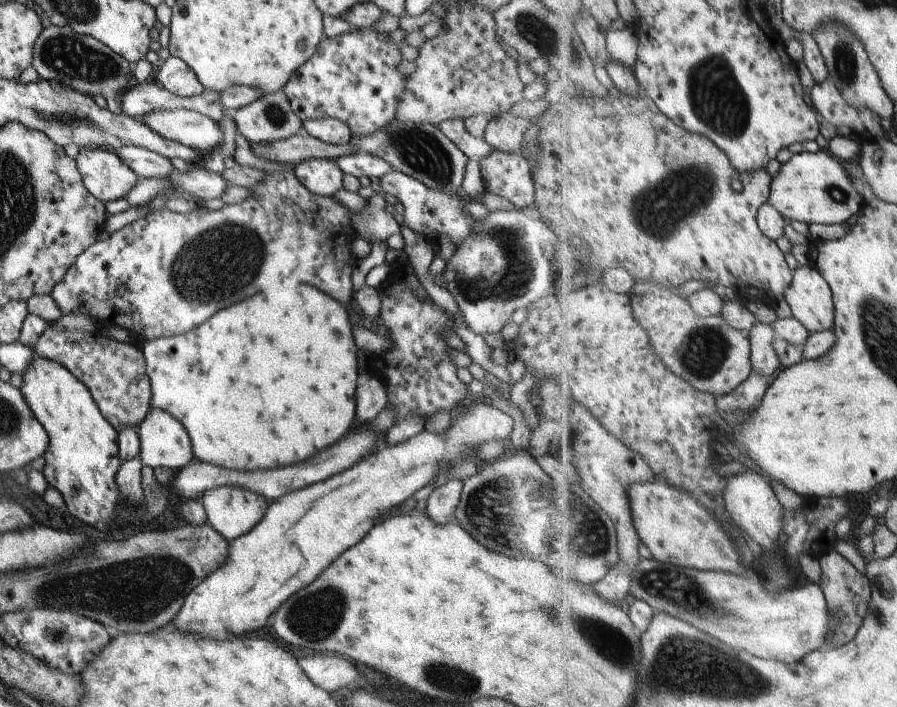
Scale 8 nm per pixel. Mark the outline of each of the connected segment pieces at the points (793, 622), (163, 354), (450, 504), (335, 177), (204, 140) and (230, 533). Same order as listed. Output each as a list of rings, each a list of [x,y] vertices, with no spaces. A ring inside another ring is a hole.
[[[641,558],[632,572],[630,592],[635,600],[648,602],[657,614],[669,613],[734,649],[787,664],[825,648],[828,636],[834,632],[834,614],[826,602],[826,593],[821,584],[814,582],[771,594],[760,578],[749,572],[700,571]]]
[[[297,284],[293,290],[275,292],[271,300],[257,292],[251,298],[245,298],[237,304],[231,304],[219,312],[215,312],[209,320],[199,324],[187,332],[170,337],[159,337],[143,342],[141,349],[145,372],[150,380],[151,400],[149,409],[167,411],[179,421],[187,431],[194,459],[223,468],[233,470],[257,470],[257,468],[277,468],[287,464],[297,464],[317,450],[323,450],[337,442],[353,422],[353,404],[355,404],[355,386],[357,386],[357,366],[355,366],[355,344],[351,338],[351,328],[347,320],[344,304],[339,304],[328,294],[312,287],[310,284]]]
[[[451,478],[434,488],[427,496],[424,508],[428,519],[440,525],[453,520],[453,509],[459,500],[461,487],[461,479]]]
[[[305,159],[293,164],[292,173],[310,193],[331,197],[342,187],[342,172],[329,159]]]
[[[151,109],[137,119],[159,136],[184,144],[201,154],[211,152],[222,141],[217,123],[189,109]]]
[[[223,485],[205,491],[201,504],[209,525],[228,542],[249,532],[261,520],[267,508],[263,498],[242,487]]]

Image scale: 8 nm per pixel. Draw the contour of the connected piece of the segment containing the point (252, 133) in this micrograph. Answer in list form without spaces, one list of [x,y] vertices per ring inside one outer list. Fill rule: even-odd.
[[[281,89],[235,109],[231,116],[236,132],[250,144],[268,145],[302,132],[302,121],[291,110]]]

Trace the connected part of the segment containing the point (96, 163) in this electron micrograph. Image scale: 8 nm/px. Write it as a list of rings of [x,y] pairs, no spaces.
[[[80,149],[74,161],[84,187],[103,203],[125,198],[139,178],[110,149]]]

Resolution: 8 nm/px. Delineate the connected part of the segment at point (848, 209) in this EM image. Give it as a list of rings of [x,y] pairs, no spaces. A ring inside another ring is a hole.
[[[829,150],[792,155],[773,177],[768,202],[776,206],[788,221],[798,220],[806,224],[843,224],[853,214],[861,214],[864,206],[863,197],[853,186],[841,160]]]

